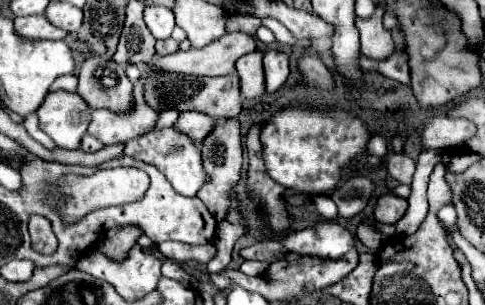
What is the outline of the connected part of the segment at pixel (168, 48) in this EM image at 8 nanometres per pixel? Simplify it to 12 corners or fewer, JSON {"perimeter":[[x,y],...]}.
{"perimeter":[[173,38],[157,40],[156,57],[177,51],[179,43]]}

